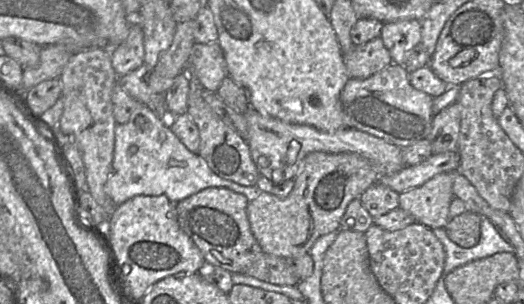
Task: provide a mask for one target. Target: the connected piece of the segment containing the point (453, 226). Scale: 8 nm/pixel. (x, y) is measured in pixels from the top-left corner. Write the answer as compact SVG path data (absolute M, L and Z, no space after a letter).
M467 210L449 219L444 229L451 241L463 248L471 248L480 240L480 224L481 216Z

